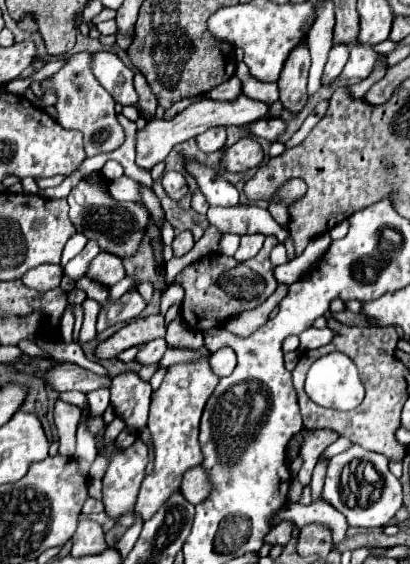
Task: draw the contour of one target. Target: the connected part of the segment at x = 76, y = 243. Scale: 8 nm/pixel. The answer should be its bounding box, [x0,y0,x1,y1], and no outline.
[60,233,87,265]

